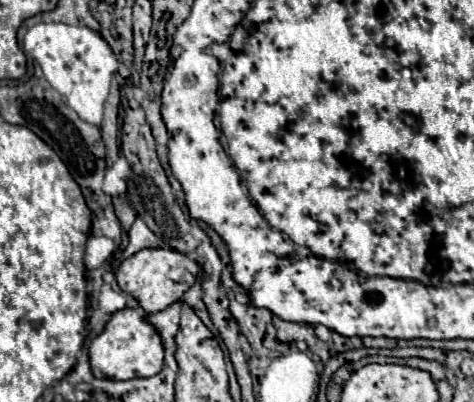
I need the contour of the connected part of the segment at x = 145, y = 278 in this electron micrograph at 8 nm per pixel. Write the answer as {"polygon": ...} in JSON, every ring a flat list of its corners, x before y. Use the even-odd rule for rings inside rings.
{"polygon":[[142,249,142,253,122,261,120,269,116,271,116,281,120,289,132,295,146,313,158,313,182,299,182,295,194,285,196,273,196,261,188,259,184,253,172,249]]}

